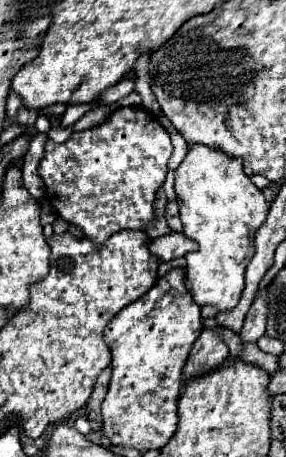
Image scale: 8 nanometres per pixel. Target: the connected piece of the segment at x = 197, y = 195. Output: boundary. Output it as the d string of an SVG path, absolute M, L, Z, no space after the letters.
M193 144L175 170L175 192L179 218L185 234L199 244L197 252L185 256L187 284L199 306L217 306L219 310L235 308L243 292L243 274L253 258L253 236L265 222L269 204L263 192L243 172L241 158L231 158L221 150Z

